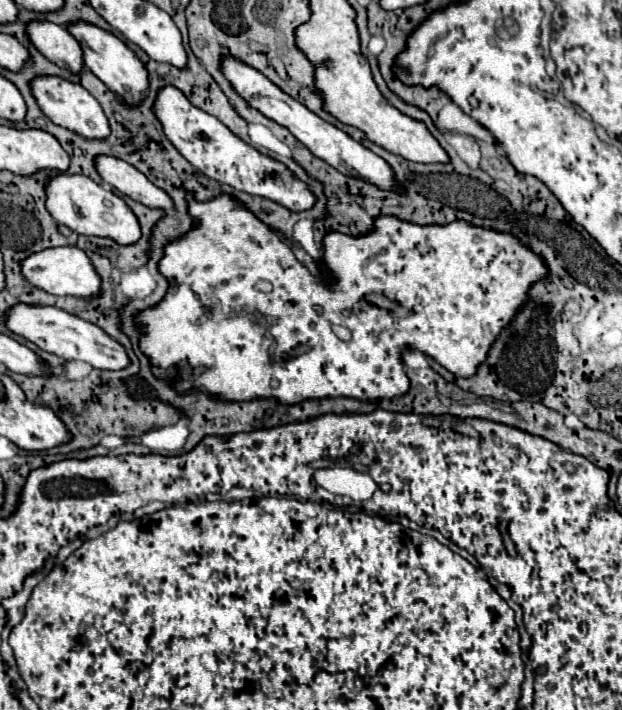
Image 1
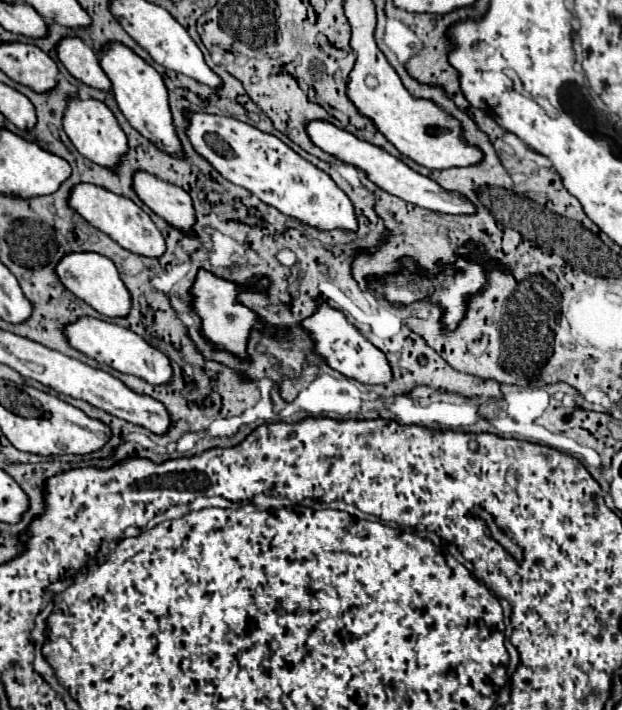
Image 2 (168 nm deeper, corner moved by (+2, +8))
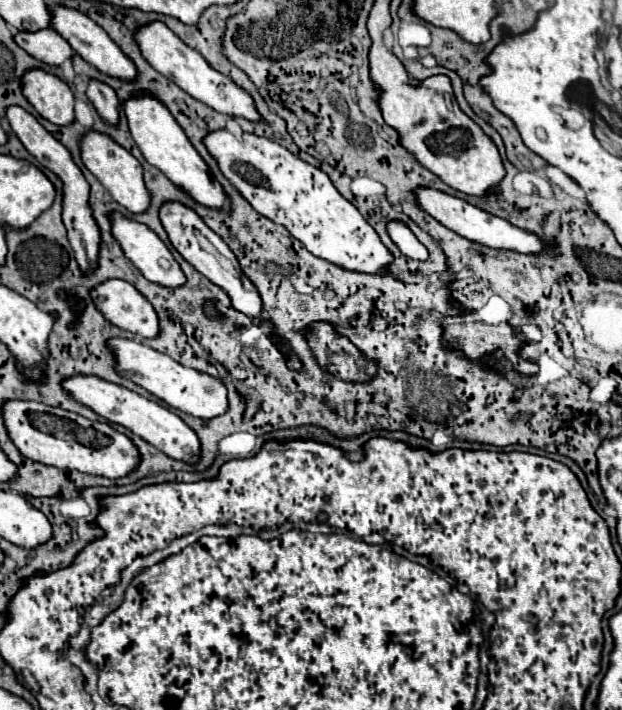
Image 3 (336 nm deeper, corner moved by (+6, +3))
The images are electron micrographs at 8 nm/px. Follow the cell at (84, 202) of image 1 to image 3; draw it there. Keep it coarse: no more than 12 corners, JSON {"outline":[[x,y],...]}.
{"outline":[[110,213],[112,235],[146,279],[186,281],[162,239],[144,223]]}

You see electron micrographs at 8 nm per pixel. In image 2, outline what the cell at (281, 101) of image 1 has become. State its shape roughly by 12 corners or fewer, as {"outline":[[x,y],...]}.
{"outline":[[314,120],[308,136],[324,152],[368,174],[382,190],[442,214],[474,214],[458,192],[400,158]]}

